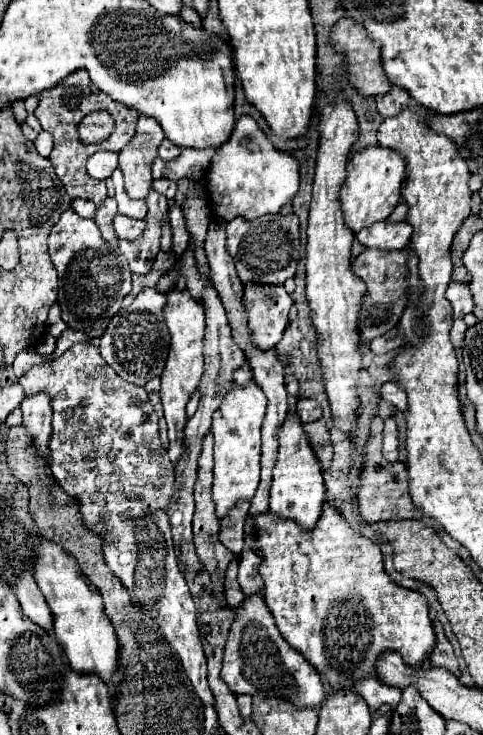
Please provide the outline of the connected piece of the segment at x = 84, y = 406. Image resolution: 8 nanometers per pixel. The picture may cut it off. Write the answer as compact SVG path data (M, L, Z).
M75 343L69 351L65 351L61 357L57 357L53 363L41 363L41 365L33 365L31 369L27 369L21 377L19 377L21 387L25 389L25 395L33 395L39 391L47 391L51 397L51 405L53 405L53 431L51 431L51 439L49 439L49 467L51 473L55 475L57 483L65 489L67 495L77 497L79 501L79 509L81 515L87 523L87 527L91 527L99 537L107 539L107 541L117 541L117 533L123 533L129 518L139 515L139 513L149 513L158 510L167 510L169 505L169 497L173 493L173 483L175 483L175 469L173 463L169 461L167 451L161 447L159 441L159 431L157 431L157 413L151 409L149 403L149 395L143 387L131 385L125 379L121 379L117 373L113 373L113 369L105 363L105 359L99 355L99 349L89 345L89 343Z

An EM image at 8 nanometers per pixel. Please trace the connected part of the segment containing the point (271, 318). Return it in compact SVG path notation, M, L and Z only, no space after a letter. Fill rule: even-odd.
M245 285L245 309L249 313L249 329L251 329L251 339L257 347L261 349L271 349L275 347L283 331L289 323L289 309L293 305L291 295L285 291L283 285Z

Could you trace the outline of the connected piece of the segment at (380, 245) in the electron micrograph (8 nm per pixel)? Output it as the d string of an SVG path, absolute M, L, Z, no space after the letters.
M407 221L399 223L373 223L371 227L365 227L355 233L361 245L375 247L375 249L403 249L409 245L413 237L413 227Z

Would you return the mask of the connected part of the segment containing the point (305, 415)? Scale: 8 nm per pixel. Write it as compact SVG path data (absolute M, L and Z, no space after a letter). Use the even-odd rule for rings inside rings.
M299 399L297 407L295 407L301 423L311 423L311 421L319 421L321 419L321 405L315 399Z

